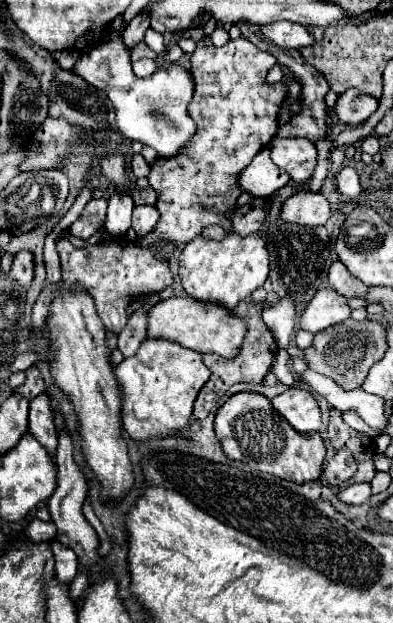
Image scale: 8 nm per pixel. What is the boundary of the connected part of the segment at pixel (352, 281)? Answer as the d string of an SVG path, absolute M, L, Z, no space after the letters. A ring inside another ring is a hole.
M339 260L333 262L329 268L329 284L335 292L343 294L345 298L355 298L355 296L363 298L367 296L367 290L369 290L361 280L351 276L351 272Z

